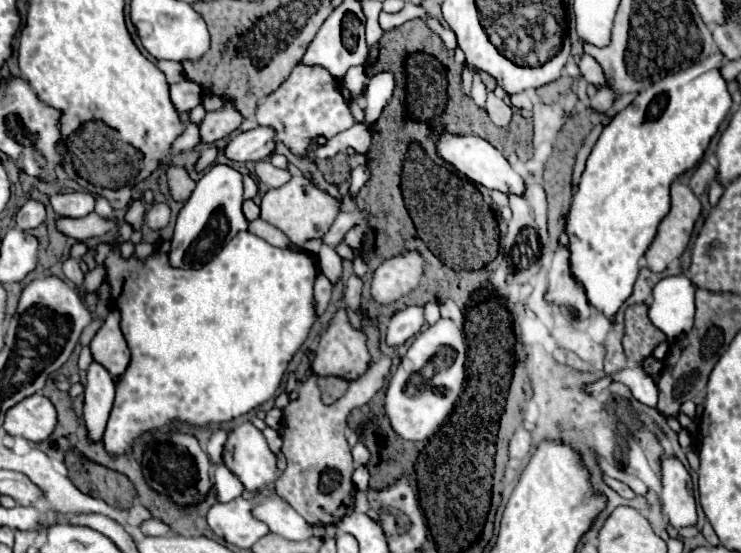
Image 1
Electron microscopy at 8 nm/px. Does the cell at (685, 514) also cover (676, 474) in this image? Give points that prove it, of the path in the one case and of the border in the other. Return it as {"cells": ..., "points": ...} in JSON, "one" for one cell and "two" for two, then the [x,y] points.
{"cells":"one","points":[[682,493]]}

